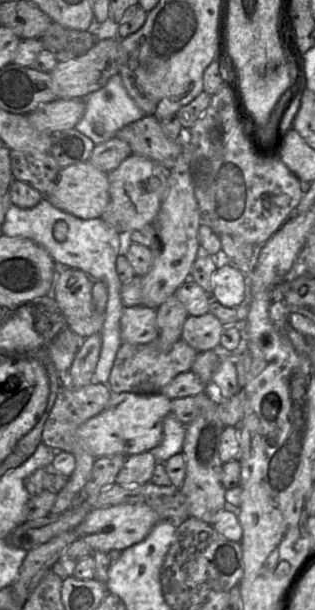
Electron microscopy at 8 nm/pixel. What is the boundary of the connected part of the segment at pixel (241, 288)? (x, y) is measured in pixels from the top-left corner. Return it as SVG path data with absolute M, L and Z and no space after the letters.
M218 258L218 267L212 275L211 298L230 308L238 308L245 298L246 275L227 260Z

